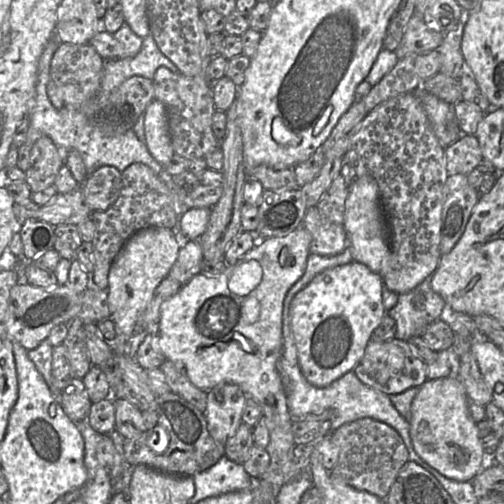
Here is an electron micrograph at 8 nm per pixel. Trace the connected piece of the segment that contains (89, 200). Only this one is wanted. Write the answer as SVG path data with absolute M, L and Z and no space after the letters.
M101 166L82 183L85 201L92 212L107 210L119 197L122 172L113 166Z

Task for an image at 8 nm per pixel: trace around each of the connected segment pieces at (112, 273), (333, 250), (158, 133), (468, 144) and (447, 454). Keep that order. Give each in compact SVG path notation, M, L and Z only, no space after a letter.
M149 227L133 234L114 259L108 275L109 319L115 325L115 338L108 342L114 355L125 355L125 344L136 332L136 325L148 308L156 288L168 277L179 253L174 229Z
M316 206L307 209L303 227L310 234L311 253L334 256L349 246L344 225L329 221Z
M154 99L144 113L145 144L161 165L165 166L174 154L164 104Z
M462 134L446 148L447 171L449 175L468 175L484 160L478 138L473 134Z
M458 377L427 380L419 387L412 406L410 436L416 453L442 475L472 481L486 466L486 451L476 422L469 414L469 400Z

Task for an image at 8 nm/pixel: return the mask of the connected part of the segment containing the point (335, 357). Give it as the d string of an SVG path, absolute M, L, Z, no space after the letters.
M361 262L335 266L317 274L290 303L291 330L297 347L298 362L306 380L316 387L326 387L344 374L353 371L363 357L374 330L386 314L383 304L383 281Z

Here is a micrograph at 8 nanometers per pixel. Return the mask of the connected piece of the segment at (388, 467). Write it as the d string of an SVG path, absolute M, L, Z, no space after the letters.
M362 418L341 426L330 439L339 448L339 458L330 471L333 482L366 491L384 500L399 471L409 461L408 449L400 434L391 426L373 418Z

